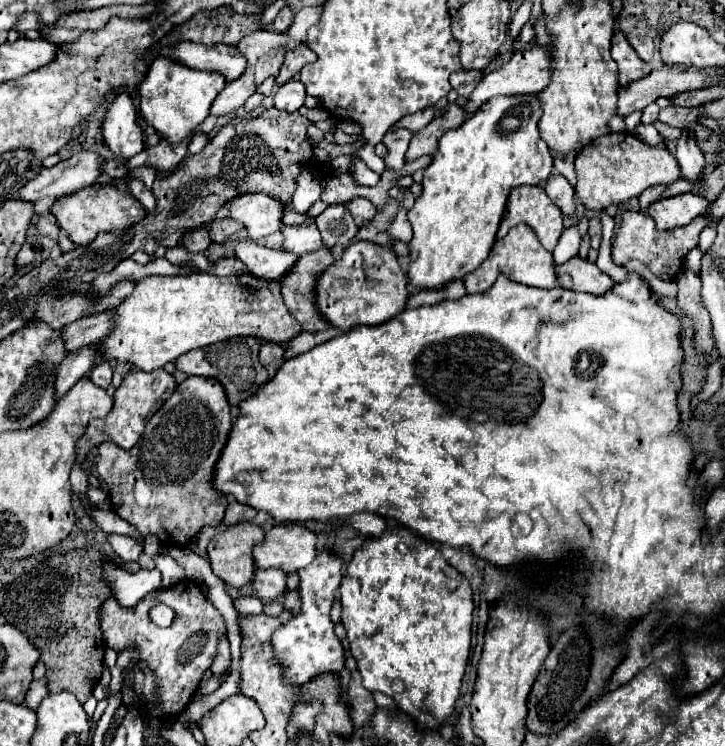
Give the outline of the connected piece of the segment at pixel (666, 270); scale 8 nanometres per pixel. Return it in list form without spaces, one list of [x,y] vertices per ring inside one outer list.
[[[626,212],[622,216],[622,228],[614,242],[614,256],[612,260],[618,266],[624,266],[628,260],[640,260],[656,278],[664,282],[674,282],[676,276],[684,268],[686,254],[698,246],[698,236],[702,228],[708,224],[706,218],[696,218],[684,228],[674,228],[666,232],[658,232],[654,220],[650,216],[644,216],[642,212]]]

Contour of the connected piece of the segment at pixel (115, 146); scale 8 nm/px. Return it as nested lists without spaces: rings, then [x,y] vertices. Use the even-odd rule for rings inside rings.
[[[120,94],[106,112],[102,136],[108,148],[124,160],[144,150],[142,128],[136,124],[136,108],[128,94]]]

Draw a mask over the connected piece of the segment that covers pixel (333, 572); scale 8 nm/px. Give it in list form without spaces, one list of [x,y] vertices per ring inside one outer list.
[[[318,554],[316,560],[298,572],[300,576],[300,598],[302,612],[294,616],[286,626],[280,626],[272,636],[272,646],[280,662],[284,664],[284,676],[290,684],[304,684],[318,674],[318,666],[324,672],[344,670],[344,648],[334,634],[334,624],[330,620],[330,608],[334,602],[334,592],[342,582],[342,562],[330,554]]]

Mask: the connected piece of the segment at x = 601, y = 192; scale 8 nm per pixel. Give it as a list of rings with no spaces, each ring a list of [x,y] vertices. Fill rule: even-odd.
[[[612,132],[600,136],[592,146],[584,148],[576,156],[576,196],[588,210],[602,212],[612,204],[622,204],[632,198],[638,198],[650,186],[668,186],[680,178],[680,168],[676,158],[666,146],[648,146],[638,140],[634,134]]]

